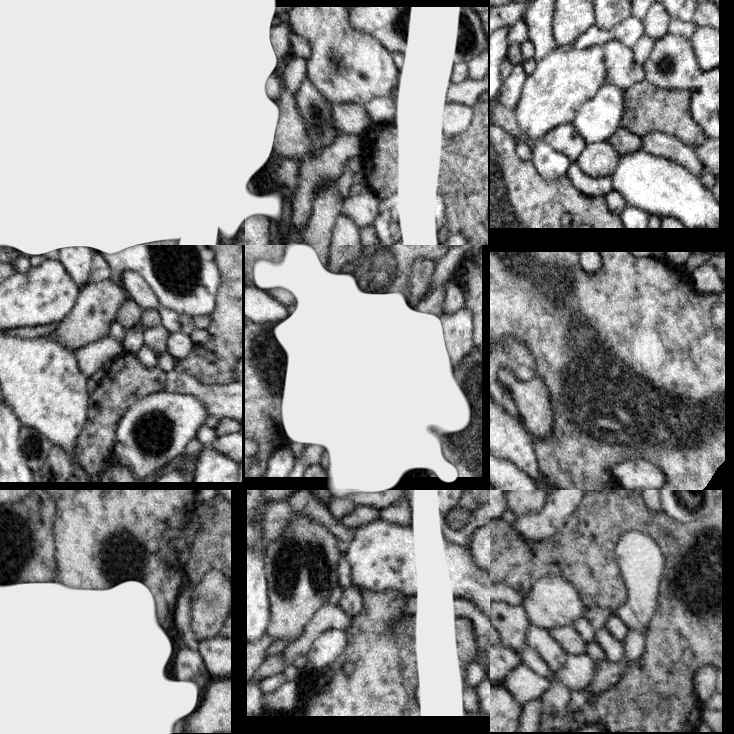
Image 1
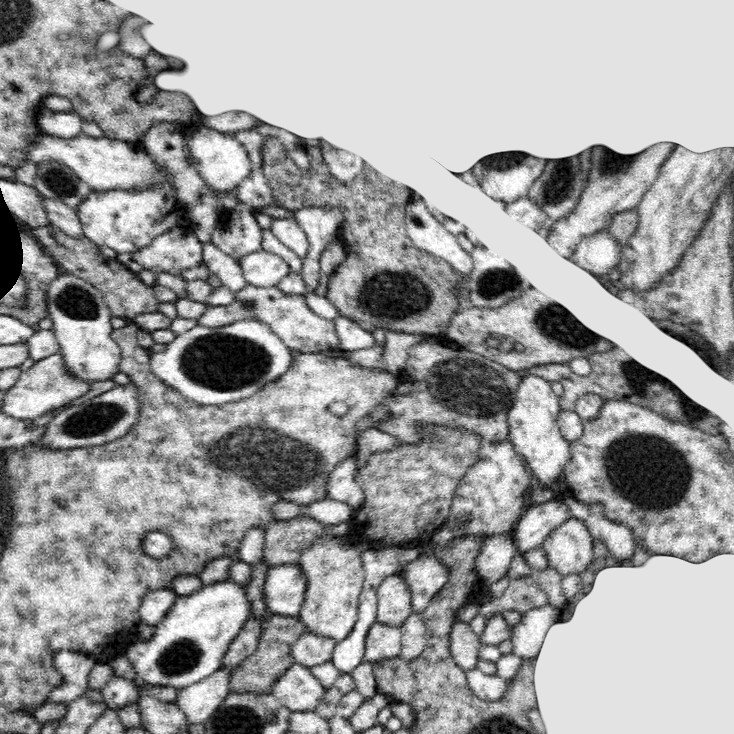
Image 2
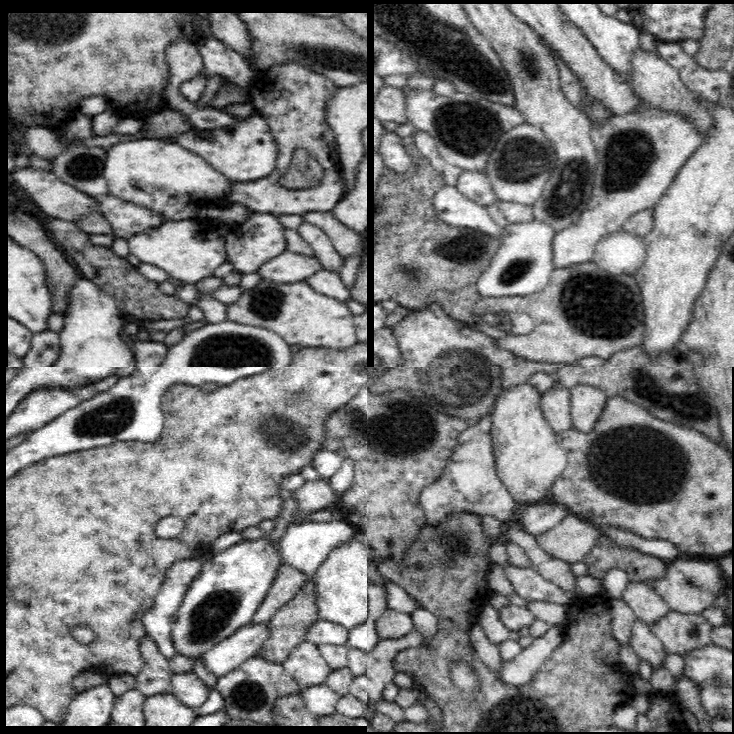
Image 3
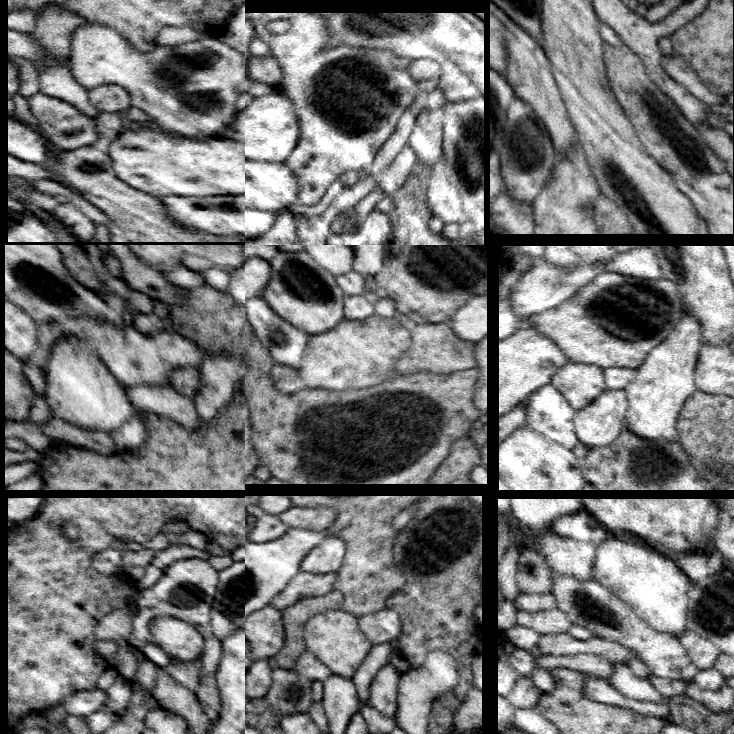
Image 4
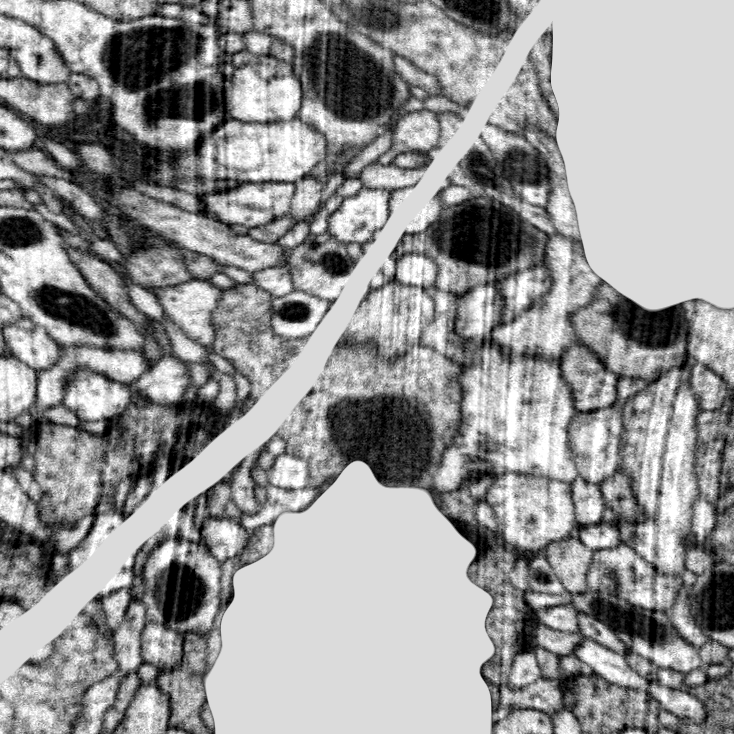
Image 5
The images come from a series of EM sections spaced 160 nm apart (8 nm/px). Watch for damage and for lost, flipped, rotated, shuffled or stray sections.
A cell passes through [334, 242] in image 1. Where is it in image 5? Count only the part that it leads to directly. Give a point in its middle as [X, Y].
[417, 133]

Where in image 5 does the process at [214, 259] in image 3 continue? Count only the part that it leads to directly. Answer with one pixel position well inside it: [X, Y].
[253, 205]

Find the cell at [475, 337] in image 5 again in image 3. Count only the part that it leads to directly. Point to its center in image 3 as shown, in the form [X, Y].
[523, 265]

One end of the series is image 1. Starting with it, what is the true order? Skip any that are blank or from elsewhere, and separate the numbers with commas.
1, 2, 3, 4, 5

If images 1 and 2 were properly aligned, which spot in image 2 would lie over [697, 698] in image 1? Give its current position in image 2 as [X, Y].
[403, 718]

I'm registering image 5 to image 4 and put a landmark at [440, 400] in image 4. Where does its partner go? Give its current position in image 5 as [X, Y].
[450, 407]

